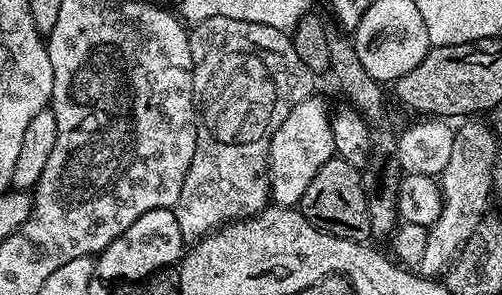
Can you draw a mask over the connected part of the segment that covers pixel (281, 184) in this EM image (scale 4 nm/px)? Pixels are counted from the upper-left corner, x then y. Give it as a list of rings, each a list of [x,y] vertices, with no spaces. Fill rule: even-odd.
[[[311,95],[303,99],[303,103],[296,105],[283,119],[279,131],[269,140],[269,179],[271,182],[271,201],[274,205],[284,205],[286,207],[300,206],[303,191],[307,191],[307,183],[311,176],[311,165],[309,169],[309,157],[313,157],[321,148],[332,146],[333,143],[333,122],[331,120],[331,109],[324,105],[317,98],[317,95]]]

